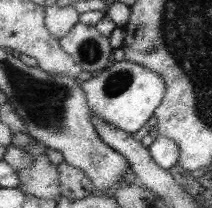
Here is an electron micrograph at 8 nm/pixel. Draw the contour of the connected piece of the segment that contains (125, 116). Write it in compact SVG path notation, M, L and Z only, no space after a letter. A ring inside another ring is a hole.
M126 60L114 63L96 77L80 79L79 84L84 90L92 114L101 117L101 120L112 124L114 128L131 134L144 127L148 119L155 115L156 108L162 103L166 93L164 78L159 73Z

